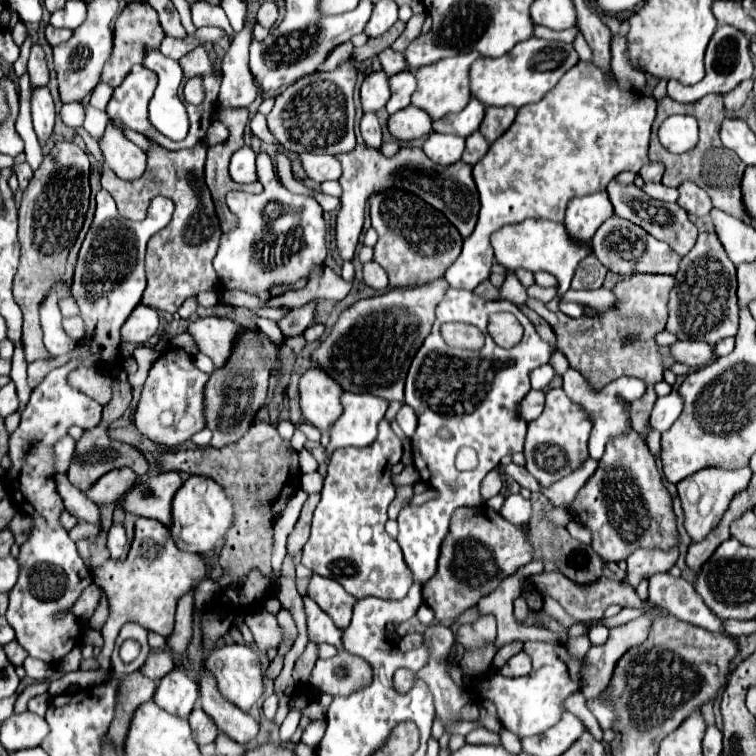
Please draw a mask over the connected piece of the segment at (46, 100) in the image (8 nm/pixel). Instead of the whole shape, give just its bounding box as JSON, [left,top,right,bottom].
[32,86,56,144]

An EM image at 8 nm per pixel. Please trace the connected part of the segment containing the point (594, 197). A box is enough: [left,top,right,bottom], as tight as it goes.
[566,192,614,244]

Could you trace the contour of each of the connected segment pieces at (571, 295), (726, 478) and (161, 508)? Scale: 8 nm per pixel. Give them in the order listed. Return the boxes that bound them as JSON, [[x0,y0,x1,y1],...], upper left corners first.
[[560,288,616,310],[678,468,752,542],[124,472,182,526]]

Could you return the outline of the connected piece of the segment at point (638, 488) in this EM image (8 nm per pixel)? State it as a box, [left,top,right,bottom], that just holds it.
[568,428,678,560]

